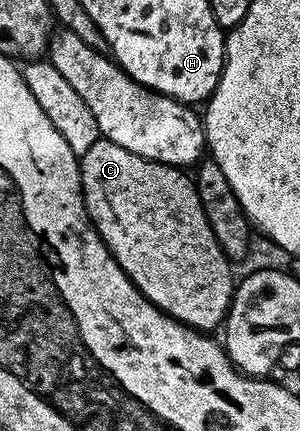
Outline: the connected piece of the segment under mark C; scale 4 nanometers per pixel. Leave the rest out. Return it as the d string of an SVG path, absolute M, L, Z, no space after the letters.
M100 139L93 143L92 147L78 158L78 163L79 183L83 187L83 204L87 207L87 215L91 219L91 224L99 233L100 239L106 243L109 252L115 256L117 263L125 271L125 275L139 288L139 293L145 295L145 299L152 301L161 312L168 313L173 320L181 322L182 325L200 331L215 331L211 330L215 328L218 330L227 320L227 311L231 307L231 297L235 293L237 277L231 274L232 262L228 261L227 256L221 251L221 247L209 227L209 219L201 207L201 199L195 190L194 180L188 174L186 177L183 174L186 172L182 168L156 161L147 161L141 155L133 155L133 151L125 151L125 147L117 147L117 143L106 139Z

